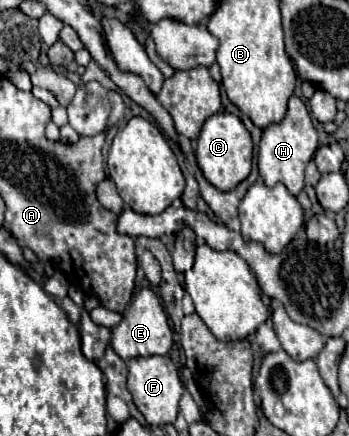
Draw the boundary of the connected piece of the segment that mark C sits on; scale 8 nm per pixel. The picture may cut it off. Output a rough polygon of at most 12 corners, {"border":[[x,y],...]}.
{"border":[[210,116],[196,160],[210,184],[236,188],[252,168],[238,116]]}

